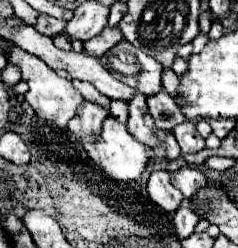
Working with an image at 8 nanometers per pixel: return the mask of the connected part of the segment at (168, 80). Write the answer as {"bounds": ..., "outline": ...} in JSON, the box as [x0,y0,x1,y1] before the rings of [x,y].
{"bounds":[163,68,179,96],"outline":[[[167,68],[167,70],[163,72],[163,88],[165,88],[171,96],[177,96],[177,86],[179,86],[177,74],[175,74],[171,68]]]}

